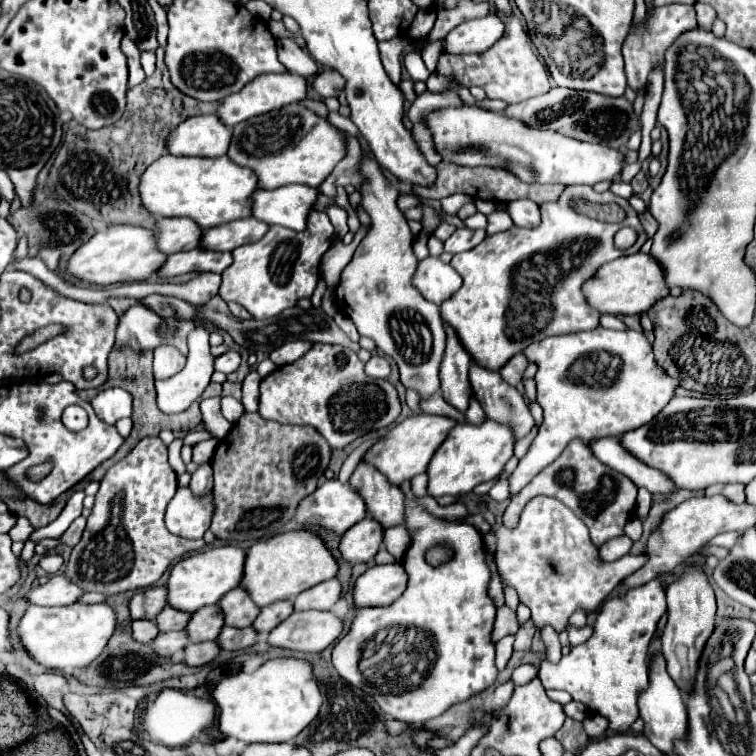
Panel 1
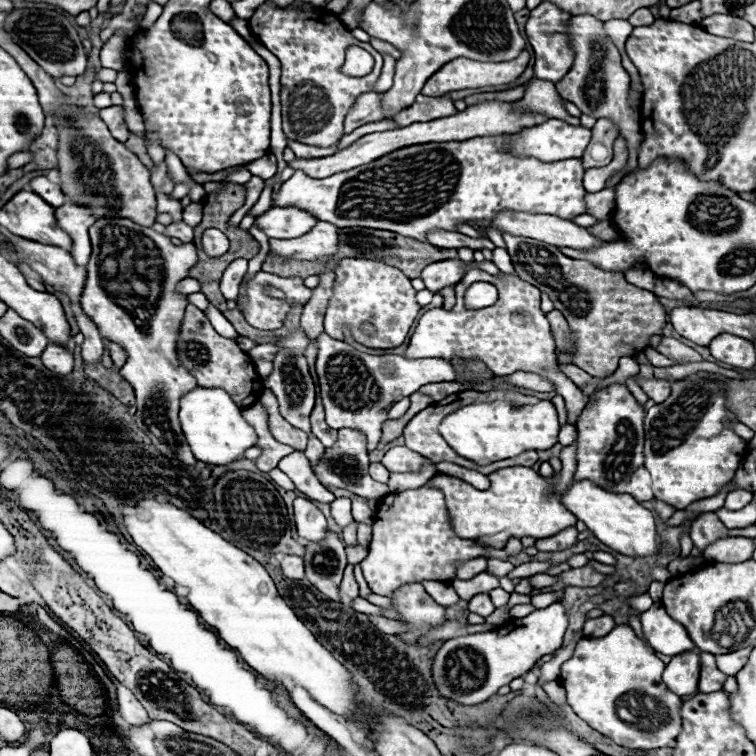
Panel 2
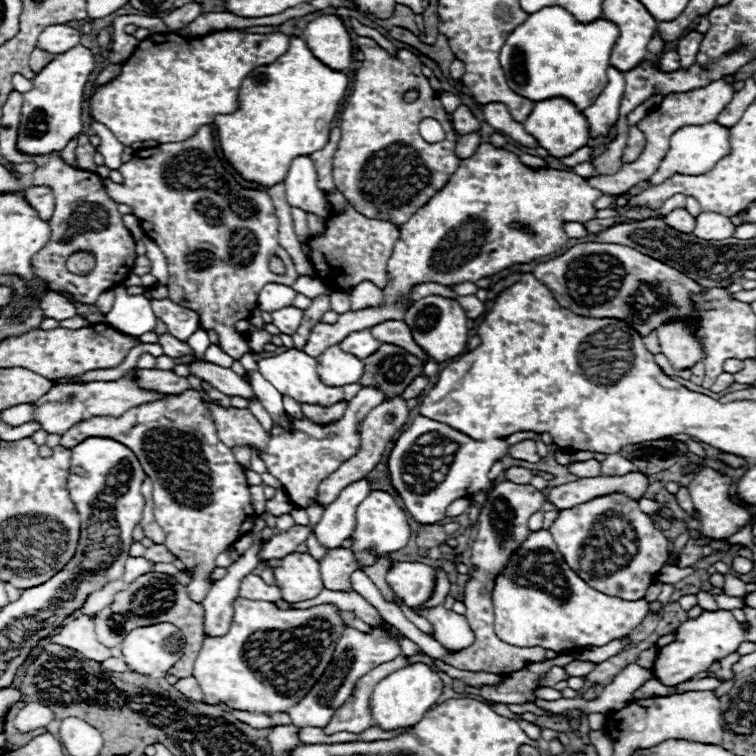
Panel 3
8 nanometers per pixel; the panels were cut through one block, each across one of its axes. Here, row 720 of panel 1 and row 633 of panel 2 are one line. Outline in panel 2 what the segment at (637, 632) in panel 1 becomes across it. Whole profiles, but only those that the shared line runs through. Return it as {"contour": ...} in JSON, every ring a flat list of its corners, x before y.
{"contour":[[616,626,610,634,602,638,582,638,578,640,570,660,562,664,560,682,566,688,568,704,572,710,588,722,596,732,612,738,616,744,632,750,656,750,668,746,682,730,680,702,682,698,666,690,662,684,664,662,646,648,646,644,636,638,630,626]]}

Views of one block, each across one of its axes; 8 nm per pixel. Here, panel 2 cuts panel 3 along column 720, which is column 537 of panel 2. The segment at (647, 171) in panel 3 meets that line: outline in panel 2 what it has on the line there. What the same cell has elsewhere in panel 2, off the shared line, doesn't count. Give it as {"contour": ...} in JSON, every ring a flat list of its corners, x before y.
{"contour":[[534,80,534,82,528,86,524,98,518,100,516,104,522,104,522,106,530,108,532,112,542,112,542,114,546,114,546,116,550,116,550,118,566,120,566,122,570,122,570,124,578,124,578,122,580,122,578,118,566,114,564,106,562,106,562,102,560,102,560,96,558,96,556,90,554,90,554,84,552,84,552,82,546,82,546,80]]}

